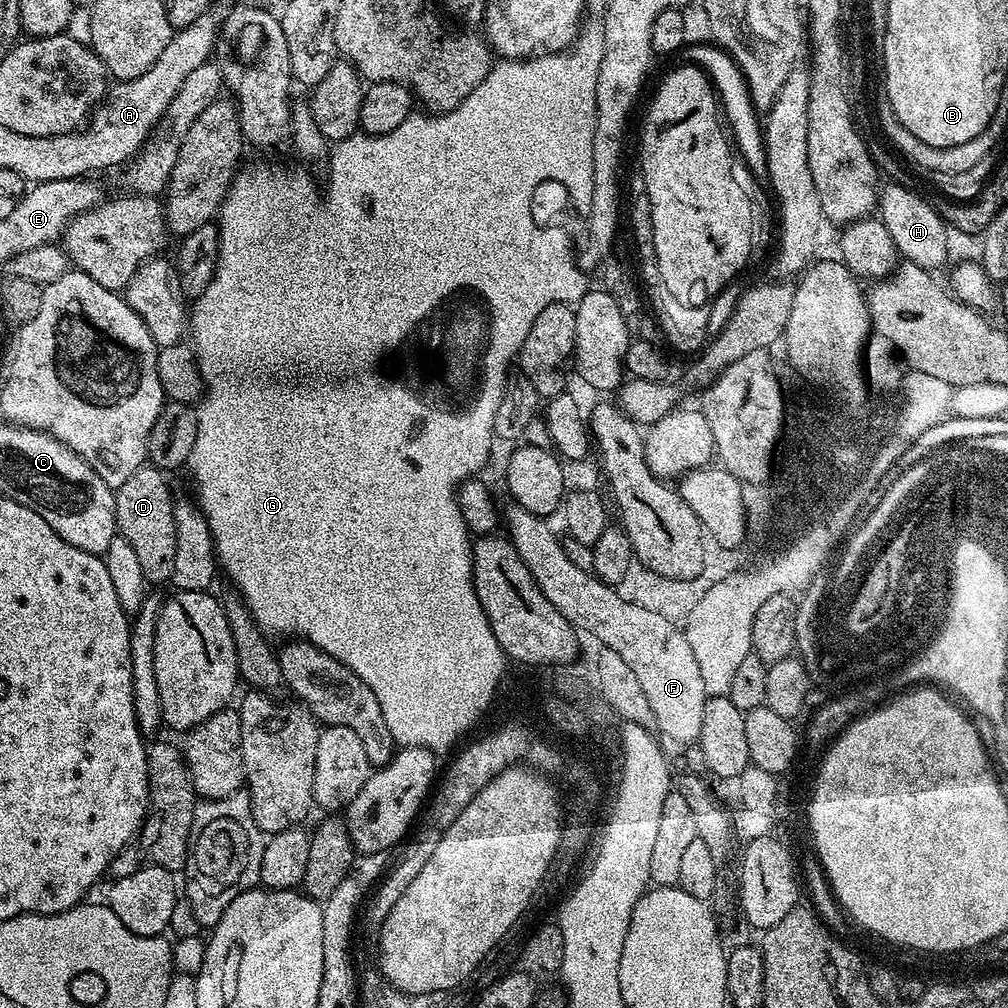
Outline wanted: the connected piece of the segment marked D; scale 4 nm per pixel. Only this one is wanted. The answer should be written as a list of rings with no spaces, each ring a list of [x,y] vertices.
[[[145,466],[134,470],[116,494],[116,530],[130,542],[135,550],[142,574],[149,585],[171,581],[174,574],[174,554],[178,554],[176,527],[174,526],[174,495],[163,471],[155,466]]]

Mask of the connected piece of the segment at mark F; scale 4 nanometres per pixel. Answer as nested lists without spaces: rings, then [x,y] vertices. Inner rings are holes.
[[[509,508],[506,512],[507,539],[518,550],[522,562],[526,562],[545,598],[558,609],[562,618],[571,622],[573,628],[581,633],[589,632],[597,640],[597,645],[614,650],[630,665],[646,693],[650,710],[654,710],[661,737],[669,736],[678,744],[676,746],[695,745],[700,739],[702,714],[710,694],[702,682],[702,670],[698,670],[698,661],[690,650],[683,627],[626,602],[618,596],[615,587],[604,584],[587,567],[579,568],[564,553],[547,519],[530,514],[525,508]]]

